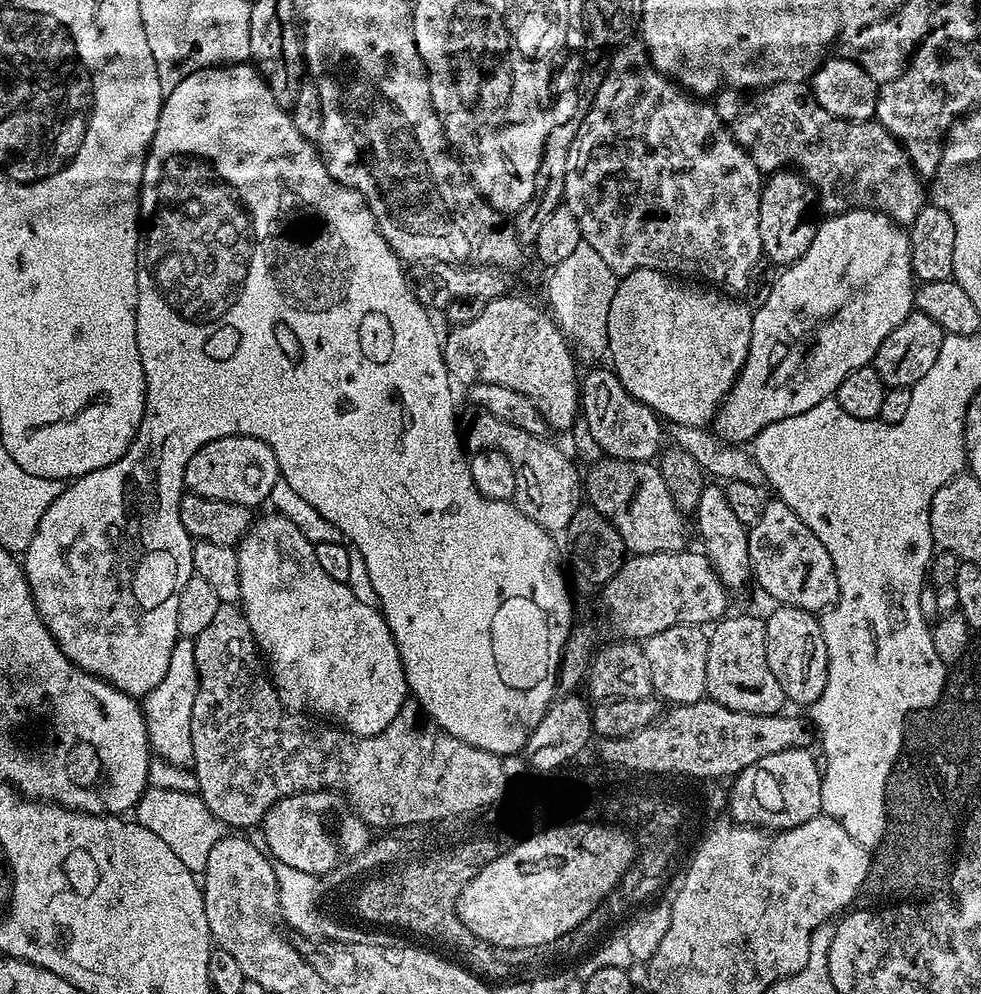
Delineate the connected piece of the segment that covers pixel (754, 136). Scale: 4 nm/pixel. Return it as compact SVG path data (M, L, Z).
M778 82L768 88L741 90L725 87L716 93L714 107L730 134L750 154L762 174L792 169L800 173L818 197L818 208L824 214L849 212L852 208L872 208L885 212L901 226L911 226L924 209L926 184L910 162L904 147L884 127L870 120L843 120L822 110L811 87L804 82Z

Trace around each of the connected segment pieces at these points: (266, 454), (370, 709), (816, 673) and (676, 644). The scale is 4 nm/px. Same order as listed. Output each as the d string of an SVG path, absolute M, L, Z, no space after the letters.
M227 436L206 442L206 446L202 446L202 450L198 450L190 462L186 462L184 471L184 486L189 493L238 503L250 509L255 509L256 504L263 500L265 503L271 497L274 482L281 479L274 450L270 450L266 442L250 436Z
M279 514L271 515L257 515L249 526L248 532L241 537L236 548L238 586L240 587L238 604L250 626L250 630L254 634L256 646L260 649L263 659L270 669L270 679L275 684L277 692L280 693L281 702L283 702L285 708L289 708L292 712L315 714L325 721L335 722L337 725L343 726L347 731L353 732L355 736L373 736L382 730L386 730L386 726L390 726L390 722L394 722L394 714L398 714L398 710L402 710L404 701L409 699L410 696L406 674L402 666L402 658L398 654L398 646L390 634L390 626L384 621L384 616L380 613L379 607L366 606L366 602L354 598L354 594L348 589L347 584L338 582L334 578L330 578L330 574L323 572L322 566L318 563L316 557L316 545L308 541L306 534L302 534L302 530L298 530L298 526L294 526L294 522L290 522L290 518Z
M789 604L773 607L773 612L766 616L766 662L770 662L770 671L778 678L778 686L782 686L785 701L810 706L826 690L826 674L828 673L828 655L826 654L826 638L822 638L822 626L817 613L807 612Z
M694 624L670 626L662 634L654 634L643 641L646 666L650 666L652 691L669 705L693 704L706 696L706 650L709 633Z

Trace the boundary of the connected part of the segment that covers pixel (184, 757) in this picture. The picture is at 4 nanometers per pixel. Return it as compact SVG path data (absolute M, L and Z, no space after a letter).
M179 637L176 640L165 677L154 690L148 692L142 704L149 745L165 761L183 767L189 767L193 760L190 725L200 681L197 676L197 659L194 658L194 644L193 637Z

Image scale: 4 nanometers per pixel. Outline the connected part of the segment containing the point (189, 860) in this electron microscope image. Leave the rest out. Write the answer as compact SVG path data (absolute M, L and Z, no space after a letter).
M149 786L136 804L134 819L146 826L146 830L158 834L158 838L162 838L162 842L166 842L166 846L170 846L170 850L174 850L179 860L194 874L203 873L210 850L214 850L214 844L226 832L225 825L205 806L204 799L192 790Z

